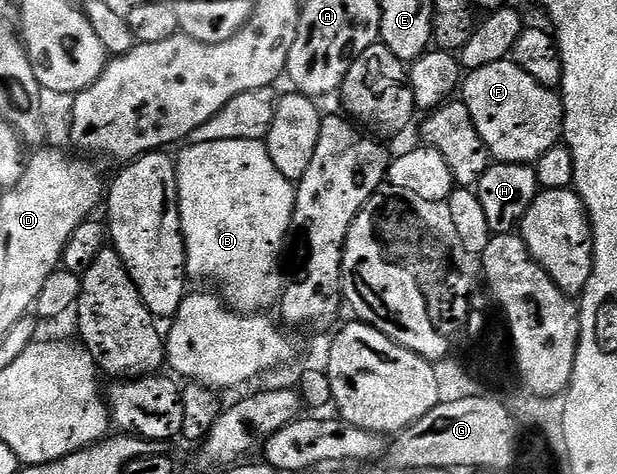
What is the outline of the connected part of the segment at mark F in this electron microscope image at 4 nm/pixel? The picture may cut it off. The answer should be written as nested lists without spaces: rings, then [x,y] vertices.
[[[514,60],[498,61],[489,67],[470,70],[469,79],[461,85],[461,100],[469,107],[469,115],[473,115],[473,123],[487,144],[496,162],[508,165],[526,165],[539,160],[549,147],[560,144],[563,131],[563,98],[556,90],[547,89],[533,75],[516,65]]]

